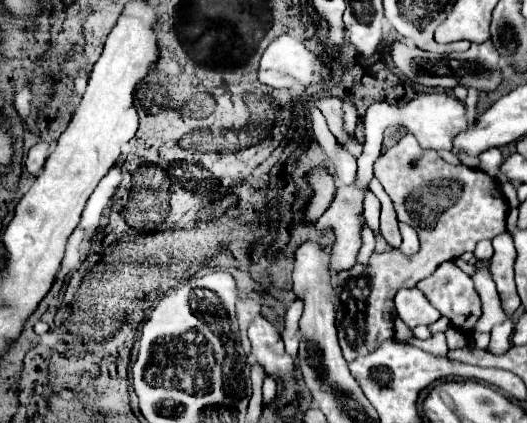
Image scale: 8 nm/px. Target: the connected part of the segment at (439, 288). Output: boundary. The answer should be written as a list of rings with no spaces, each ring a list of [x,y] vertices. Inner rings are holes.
[[[447,261],[443,263],[431,277],[423,279],[417,283],[417,287],[425,293],[425,297],[431,301],[431,305],[451,321],[451,325],[455,325],[455,329],[459,329],[463,335],[471,335],[475,329],[475,323],[481,317],[481,299],[479,293],[473,287],[473,281],[467,273],[463,273],[455,263]],[[475,313],[475,321],[467,321],[471,315]]]

